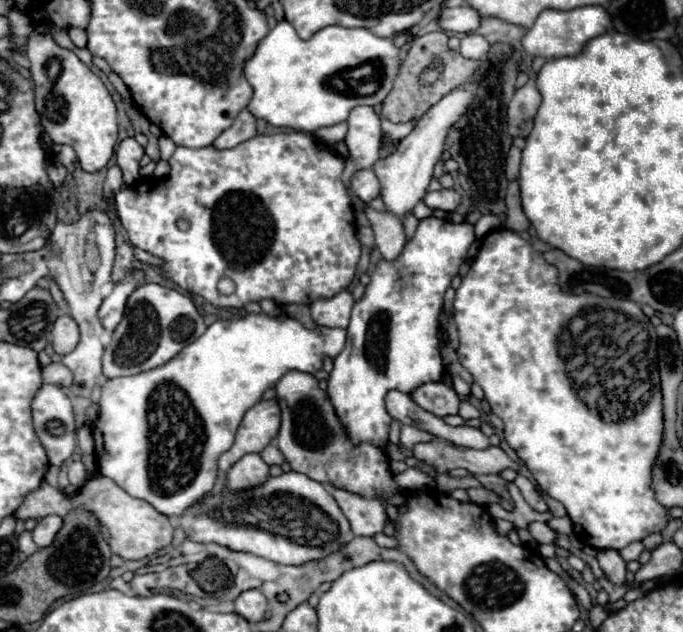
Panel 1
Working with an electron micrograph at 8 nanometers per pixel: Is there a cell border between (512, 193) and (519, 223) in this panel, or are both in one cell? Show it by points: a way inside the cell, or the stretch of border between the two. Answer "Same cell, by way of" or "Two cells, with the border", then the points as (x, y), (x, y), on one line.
Same cell, by way of (514, 208)

